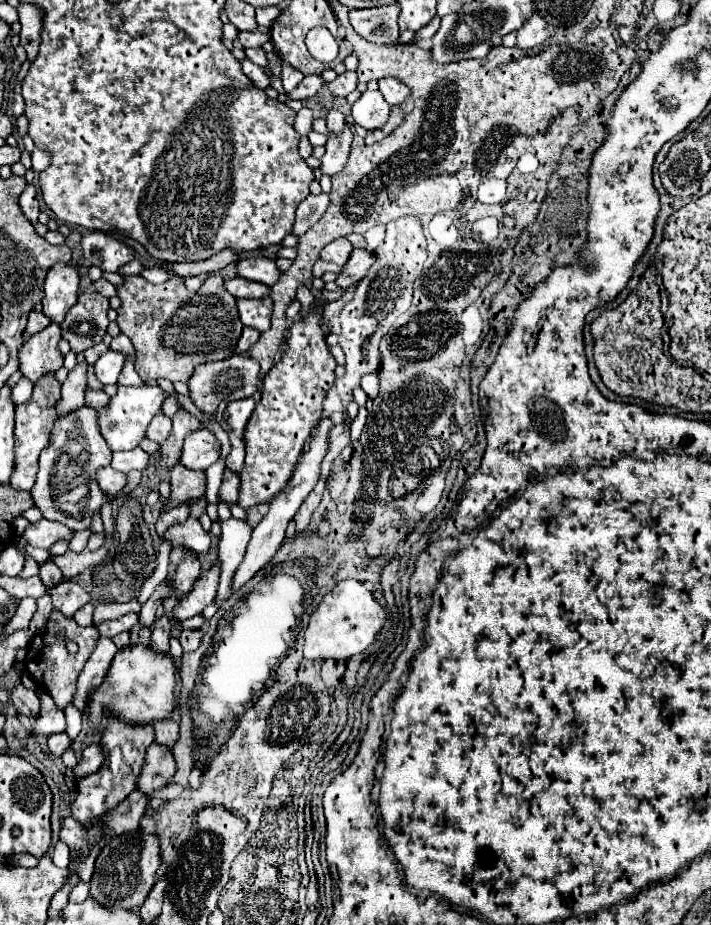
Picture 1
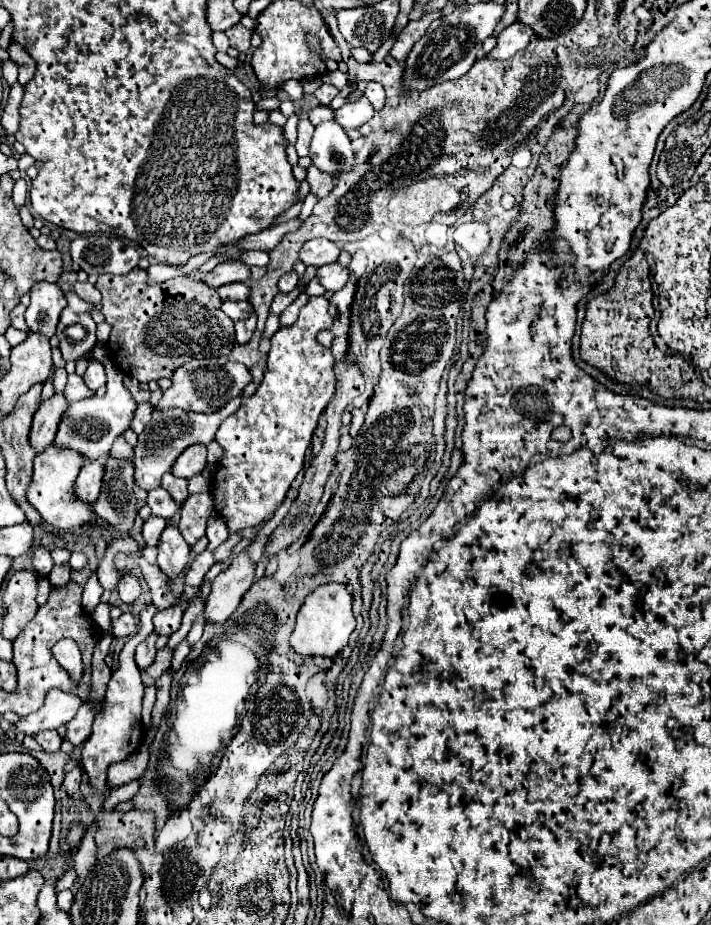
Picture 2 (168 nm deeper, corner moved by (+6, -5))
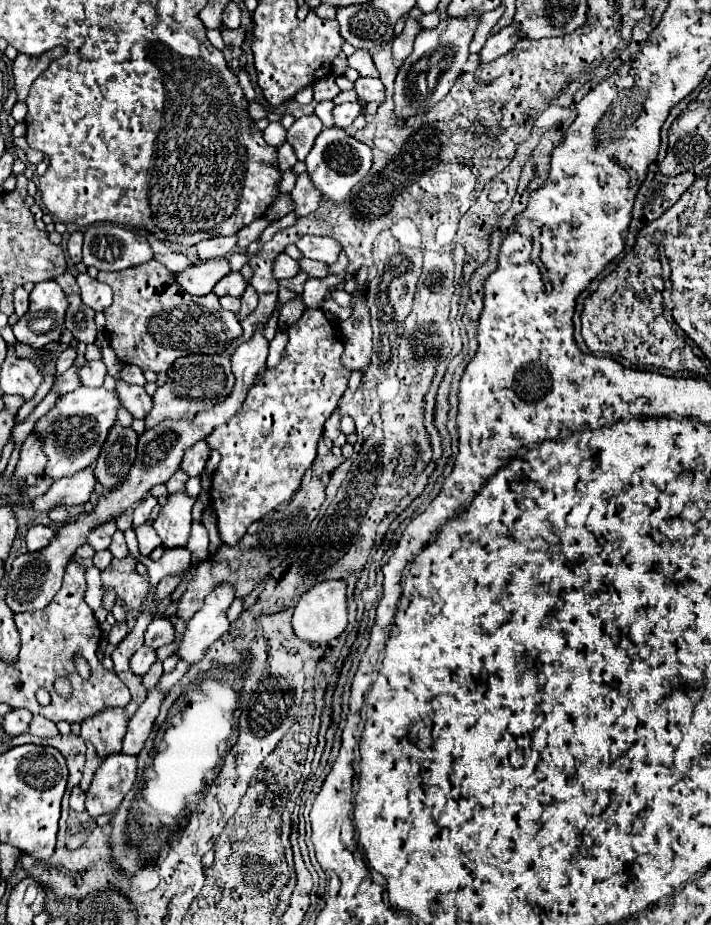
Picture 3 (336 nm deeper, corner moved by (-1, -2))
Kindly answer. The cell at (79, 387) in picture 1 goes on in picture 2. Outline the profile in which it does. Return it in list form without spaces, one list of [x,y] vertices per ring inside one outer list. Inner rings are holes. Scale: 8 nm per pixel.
[[[58,393],[54,397],[50,397],[48,401],[44,401],[38,407],[38,411],[34,413],[28,439],[36,453],[42,453],[46,447],[52,445],[54,435],[56,435],[56,423],[60,421],[64,407],[68,407],[68,401],[64,399],[62,393]]]

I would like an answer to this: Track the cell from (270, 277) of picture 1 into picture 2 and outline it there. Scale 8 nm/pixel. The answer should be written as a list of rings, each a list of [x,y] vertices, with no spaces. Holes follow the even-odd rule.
[[[228,261],[228,263],[222,263],[218,265],[216,269],[212,269],[210,273],[206,273],[202,277],[202,281],[208,285],[208,287],[214,287],[218,289],[220,285],[226,285],[226,283],[236,283],[236,281],[246,281],[250,277],[250,267],[240,263],[240,261]]]

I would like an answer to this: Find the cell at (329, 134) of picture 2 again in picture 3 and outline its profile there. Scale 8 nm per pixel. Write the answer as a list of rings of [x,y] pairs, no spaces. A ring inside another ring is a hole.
[[[325,128],[317,140],[309,156],[305,158],[307,164],[307,174],[311,176],[313,184],[321,190],[325,198],[331,198],[333,202],[343,202],[351,188],[363,180],[363,176],[371,168],[371,148],[357,138],[349,136],[343,128]]]

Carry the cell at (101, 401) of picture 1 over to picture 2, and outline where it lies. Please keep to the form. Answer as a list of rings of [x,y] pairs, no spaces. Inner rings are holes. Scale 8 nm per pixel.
[[[72,373],[68,375],[68,383],[66,383],[66,389],[64,389],[64,397],[68,397],[68,402],[79,401],[94,395],[92,391],[84,385],[82,377]]]

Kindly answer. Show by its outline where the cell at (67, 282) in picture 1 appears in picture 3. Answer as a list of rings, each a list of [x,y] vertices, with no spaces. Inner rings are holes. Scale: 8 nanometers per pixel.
[[[55,280],[35,284],[29,312],[13,326],[15,338],[33,348],[43,348],[57,342],[63,332],[67,306],[67,296]]]

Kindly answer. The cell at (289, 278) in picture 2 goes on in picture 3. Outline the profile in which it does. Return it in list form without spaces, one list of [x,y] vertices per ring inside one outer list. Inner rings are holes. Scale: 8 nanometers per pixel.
[[[283,252],[283,254],[279,254],[279,256],[277,256],[277,260],[275,260],[273,274],[275,274],[275,278],[277,278],[277,280],[293,278],[293,276],[297,276],[297,274],[299,274],[299,264]]]

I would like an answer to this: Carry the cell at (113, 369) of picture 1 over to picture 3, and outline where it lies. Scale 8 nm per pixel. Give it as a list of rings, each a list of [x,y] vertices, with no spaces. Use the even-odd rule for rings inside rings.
[[[99,360],[99,362],[87,362],[81,370],[79,370],[79,380],[83,382],[83,386],[91,386],[91,388],[97,388],[97,386],[103,386],[103,378],[107,374],[107,368],[105,364]]]

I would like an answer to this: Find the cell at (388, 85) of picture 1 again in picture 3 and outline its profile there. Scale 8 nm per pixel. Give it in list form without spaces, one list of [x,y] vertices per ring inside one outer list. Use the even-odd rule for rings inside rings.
[[[357,78],[353,84],[359,98],[379,104],[385,100],[385,86],[379,82],[379,78]]]

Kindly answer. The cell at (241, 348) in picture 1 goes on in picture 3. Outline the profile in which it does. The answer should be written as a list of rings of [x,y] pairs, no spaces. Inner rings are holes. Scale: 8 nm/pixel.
[[[249,286],[247,292],[241,296],[241,310],[239,310],[239,318],[247,318],[249,314],[253,314],[253,310],[257,308],[257,292]]]

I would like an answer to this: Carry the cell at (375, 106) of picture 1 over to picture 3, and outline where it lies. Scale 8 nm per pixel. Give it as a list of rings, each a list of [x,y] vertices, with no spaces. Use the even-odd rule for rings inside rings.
[[[347,102],[347,104],[339,104],[333,108],[333,118],[335,118],[335,126],[339,128],[347,128],[357,116],[359,116],[361,108],[357,102]]]

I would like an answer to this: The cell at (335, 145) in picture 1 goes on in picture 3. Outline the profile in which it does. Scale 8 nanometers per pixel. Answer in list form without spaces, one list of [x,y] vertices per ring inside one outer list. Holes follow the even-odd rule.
[[[307,172],[299,174],[291,196],[295,200],[295,212],[299,216],[307,216],[307,214],[315,212],[319,208],[321,198],[323,198],[319,194],[319,190],[315,190],[315,186],[311,186],[311,178],[307,178]]]

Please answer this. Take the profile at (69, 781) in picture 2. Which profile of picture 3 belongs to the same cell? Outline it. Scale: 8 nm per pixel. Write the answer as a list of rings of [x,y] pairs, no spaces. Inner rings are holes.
[[[75,786],[71,790],[71,802],[69,802],[69,806],[75,812],[83,812],[85,810],[85,792],[79,786]]]

